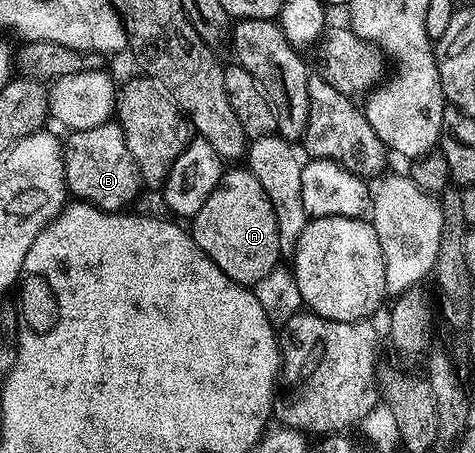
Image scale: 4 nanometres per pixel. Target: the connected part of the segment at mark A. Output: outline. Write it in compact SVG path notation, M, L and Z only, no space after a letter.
M247 168L228 169L219 182L219 187L212 192L209 200L201 207L189 222L191 238L229 276L234 282L240 282L248 288L267 276L280 265L279 233L273 204L265 196L265 188Z

